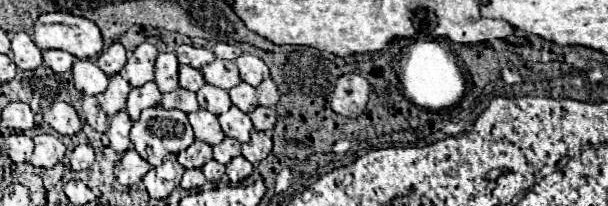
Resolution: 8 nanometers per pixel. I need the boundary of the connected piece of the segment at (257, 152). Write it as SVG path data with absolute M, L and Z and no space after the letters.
M252 130L250 142L242 144L242 156L244 156L248 162L260 162L260 160L264 160L270 152L272 152L272 138L270 138L268 132Z

